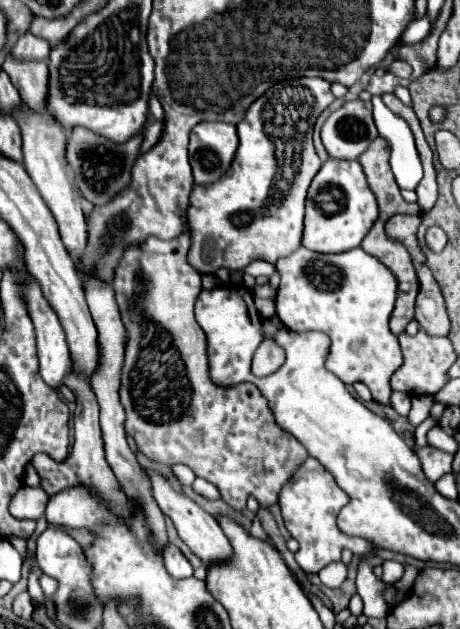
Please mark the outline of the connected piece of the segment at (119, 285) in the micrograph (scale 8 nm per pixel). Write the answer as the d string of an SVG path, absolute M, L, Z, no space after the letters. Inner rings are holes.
M187 233L172 241L148 237L140 245L128 247L116 267L114 291L128 331L120 387L120 399L126 409L126 433L134 437L138 449L146 457L164 465L188 465L198 477L214 483L232 509L242 511L250 495L258 499L260 507L268 507L278 503L280 487L284 487L284 483L296 473L296 467L308 459L308 451L294 435L278 427L268 407L268 399L260 395L258 387L250 383L218 387L210 381L204 349L206 335L194 319L194 303L202 291L202 283L200 273L186 261L189 247Z

